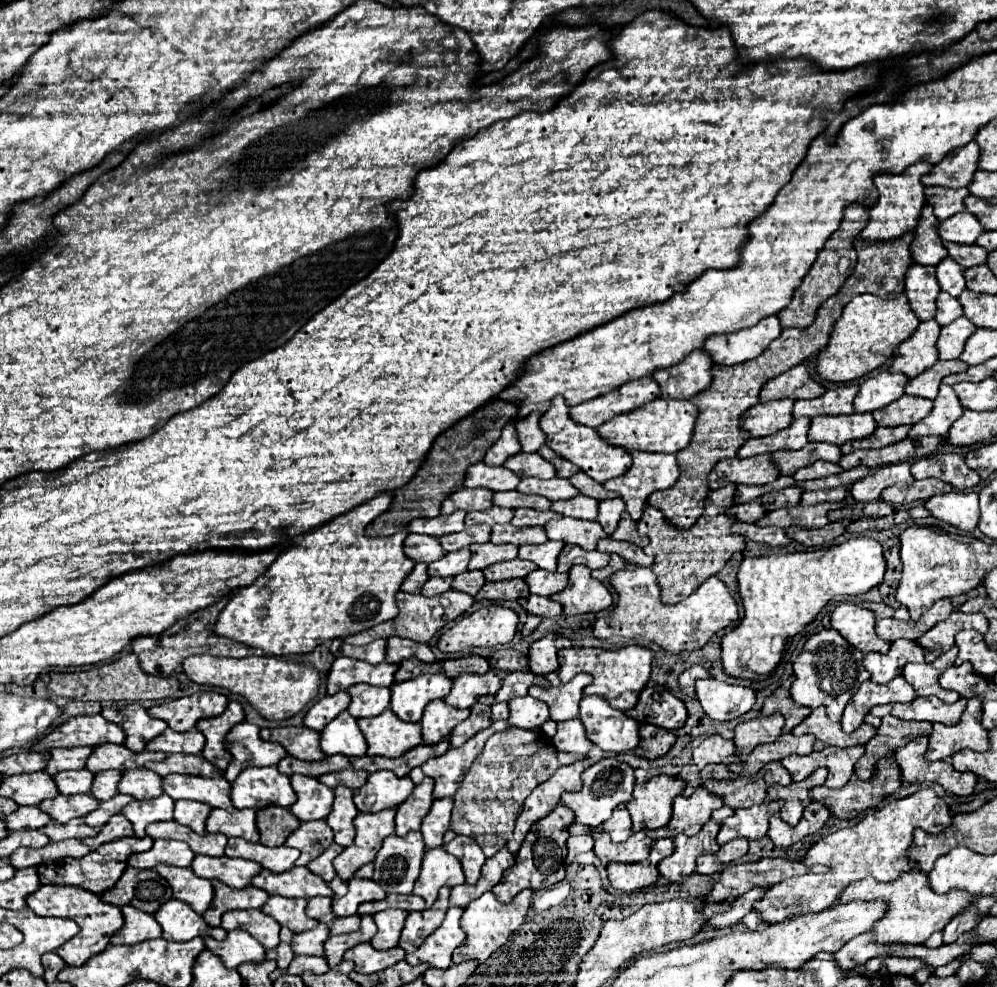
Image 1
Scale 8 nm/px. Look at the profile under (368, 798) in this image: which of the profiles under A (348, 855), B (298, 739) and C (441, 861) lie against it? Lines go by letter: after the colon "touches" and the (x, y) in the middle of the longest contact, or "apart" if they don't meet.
A: touches (376, 811)
B: apart
C: apart

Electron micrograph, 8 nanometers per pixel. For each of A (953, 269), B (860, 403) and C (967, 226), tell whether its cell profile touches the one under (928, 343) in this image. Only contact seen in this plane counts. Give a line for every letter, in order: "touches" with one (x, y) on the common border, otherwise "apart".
A: apart
B: touches (900, 372)
C: apart

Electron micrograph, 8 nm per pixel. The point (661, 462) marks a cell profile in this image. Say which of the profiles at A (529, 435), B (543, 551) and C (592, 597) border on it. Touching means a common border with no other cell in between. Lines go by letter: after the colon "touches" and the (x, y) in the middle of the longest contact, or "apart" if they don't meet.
A: apart
B: apart
C: apart

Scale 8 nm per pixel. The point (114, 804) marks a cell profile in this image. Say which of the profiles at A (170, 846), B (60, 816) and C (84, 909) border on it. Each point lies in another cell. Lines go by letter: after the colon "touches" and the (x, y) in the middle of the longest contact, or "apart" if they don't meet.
A: apart
B: touches (92, 811)
C: apart

